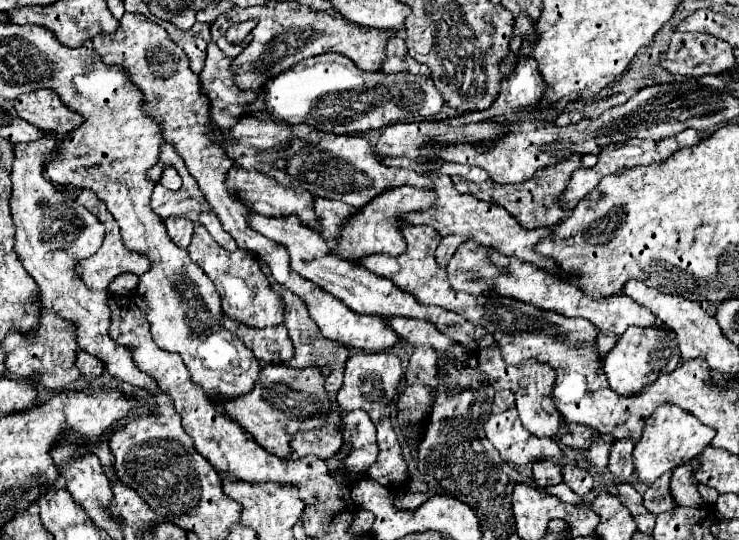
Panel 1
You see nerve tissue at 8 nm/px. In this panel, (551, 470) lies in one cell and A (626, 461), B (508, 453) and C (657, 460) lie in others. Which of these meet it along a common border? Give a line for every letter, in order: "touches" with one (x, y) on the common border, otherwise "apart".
A: apart
B: touches (540, 459)
C: apart

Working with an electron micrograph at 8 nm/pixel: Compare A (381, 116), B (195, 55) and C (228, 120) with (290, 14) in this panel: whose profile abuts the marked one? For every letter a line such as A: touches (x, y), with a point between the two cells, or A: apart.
A: touches (317, 55)
B: touches (209, 33)
C: touches (237, 84)

